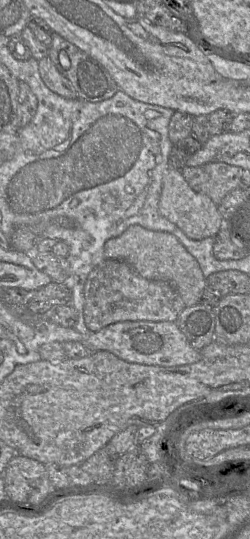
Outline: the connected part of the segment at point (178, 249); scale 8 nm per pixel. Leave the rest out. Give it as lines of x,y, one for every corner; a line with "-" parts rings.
140,225
128,227
120,236
107,240
104,244
105,259
122,260
128,263
140,276
171,284
186,307
201,301
206,288
206,279
196,259
171,233
147,230

